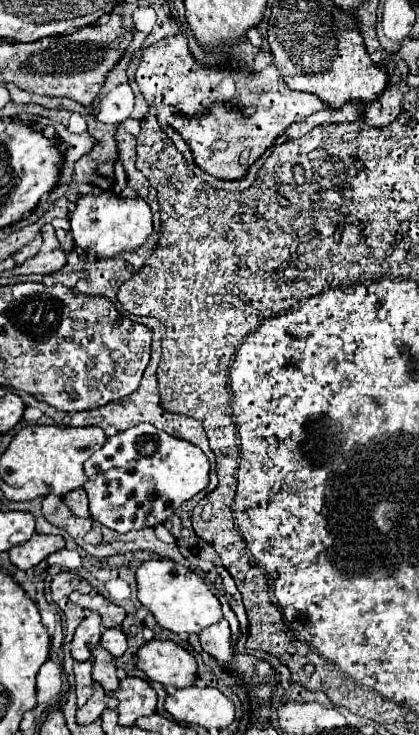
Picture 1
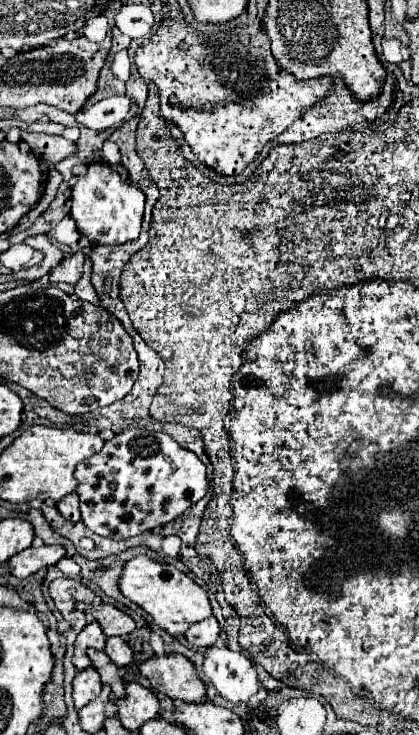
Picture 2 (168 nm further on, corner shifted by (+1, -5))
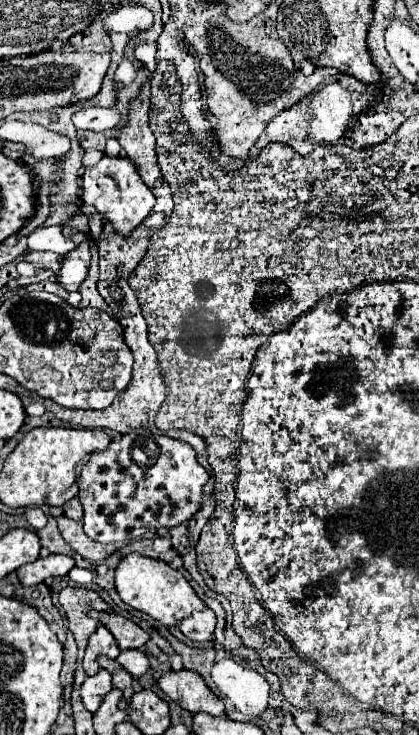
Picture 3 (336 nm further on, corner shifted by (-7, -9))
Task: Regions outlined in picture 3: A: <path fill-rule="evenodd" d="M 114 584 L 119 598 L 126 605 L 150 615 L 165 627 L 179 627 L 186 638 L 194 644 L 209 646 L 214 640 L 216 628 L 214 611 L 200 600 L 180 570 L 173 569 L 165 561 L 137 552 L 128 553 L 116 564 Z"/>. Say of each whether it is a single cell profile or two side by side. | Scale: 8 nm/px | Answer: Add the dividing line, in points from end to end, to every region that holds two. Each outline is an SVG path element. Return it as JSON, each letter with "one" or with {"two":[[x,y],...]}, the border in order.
{"A":{"two":[[206,608],[194,610],[176,625]]}}

